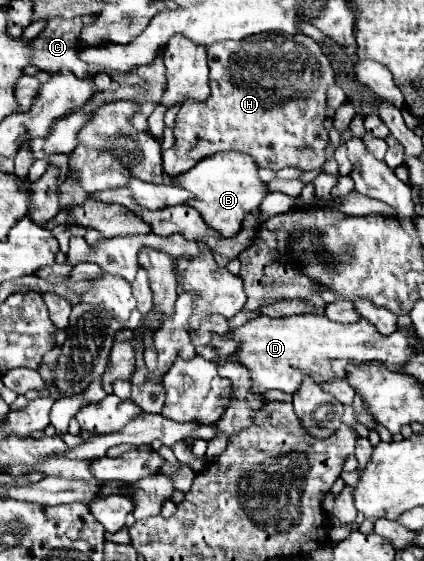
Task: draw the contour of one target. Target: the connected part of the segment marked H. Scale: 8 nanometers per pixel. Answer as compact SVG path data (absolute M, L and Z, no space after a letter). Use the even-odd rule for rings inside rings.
M269 32L269 34L255 34L245 40L231 40L231 42L217 42L211 48L207 48L209 54L209 68L211 68L211 96L207 100L191 100L185 98L181 104L181 110L177 114L173 134L175 142L169 150L163 150L163 168L169 176L177 176L181 172L187 172L197 160L205 156L213 156L217 152L243 152L253 156L257 160L259 168L271 168L281 170L287 166L297 166L303 170L319 170L325 162L325 146L327 146L327 86L329 82L335 82L335 70L331 68L327 56L315 50L315 46L309 46L307 36L285 36L281 32ZM231 56L233 60L247 60L241 62L243 68L239 68L239 62L227 60Z

